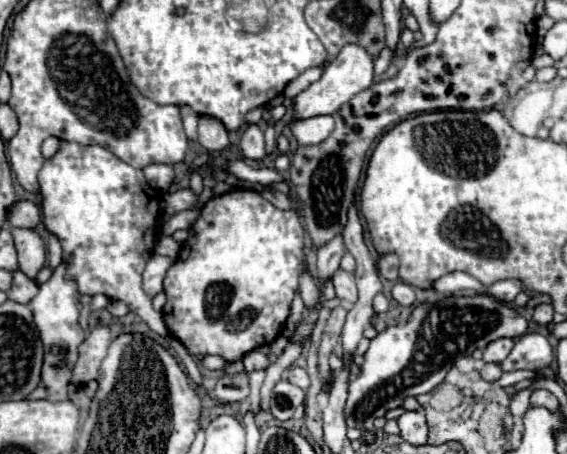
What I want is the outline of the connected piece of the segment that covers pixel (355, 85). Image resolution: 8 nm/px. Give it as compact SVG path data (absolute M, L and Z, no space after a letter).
M346 45L336 59L332 59L318 81L294 97L294 119L308 119L316 115L334 115L340 105L350 101L356 93L368 89L374 79L374 61L360 45Z

